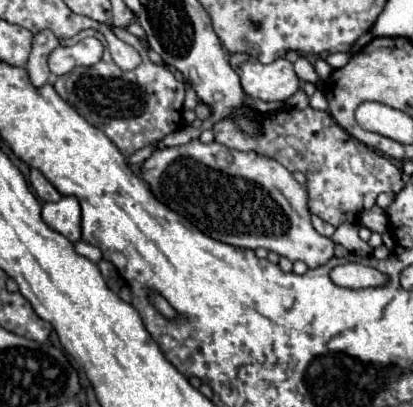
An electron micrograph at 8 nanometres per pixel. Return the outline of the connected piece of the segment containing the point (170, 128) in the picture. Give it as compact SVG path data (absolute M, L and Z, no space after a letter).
M126 29L114 31L118 39L130 43L140 55L142 63L138 69L122 71L110 59L110 51L104 49L102 59L88 71L88 67L76 67L72 73L58 77L54 89L58 95L68 101L90 125L102 129L122 151L124 157L130 157L146 145L162 141L168 133L174 133L182 127L182 101L184 85L164 67L154 65L148 59L148 53L138 37L130 35Z

